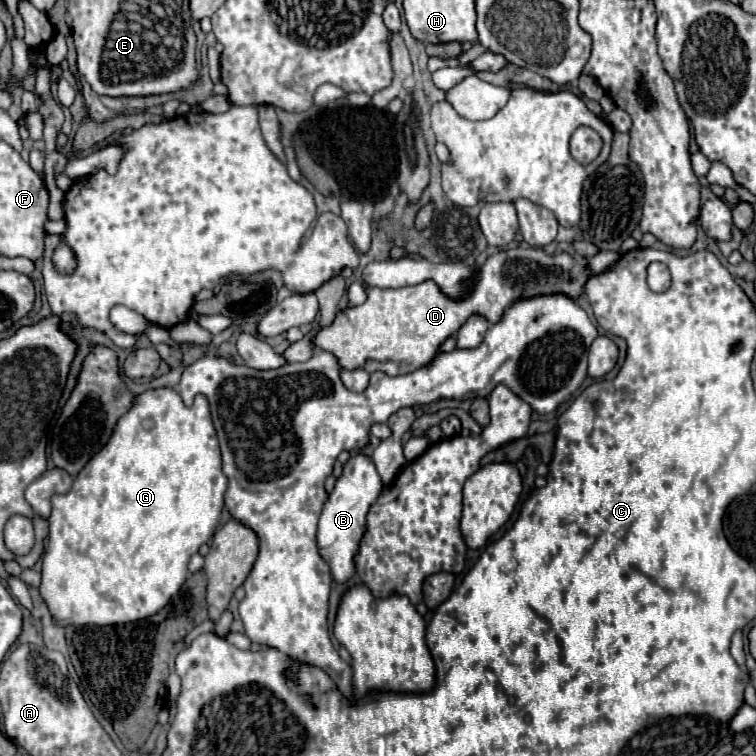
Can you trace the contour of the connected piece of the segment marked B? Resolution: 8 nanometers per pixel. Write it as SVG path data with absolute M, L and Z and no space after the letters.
M361 452L353 454L345 462L343 474L337 478L335 488L329 494L329 500L325 502L325 508L323 508L321 520L319 520L319 530L317 530L317 542L319 542L321 556L329 562L331 574L337 582L349 580L355 572L353 556L355 556L355 552L359 548L359 540L365 532L365 516L367 516L369 506L381 494L381 490L383 490L383 482L381 482L381 476L377 474L373 460Z

